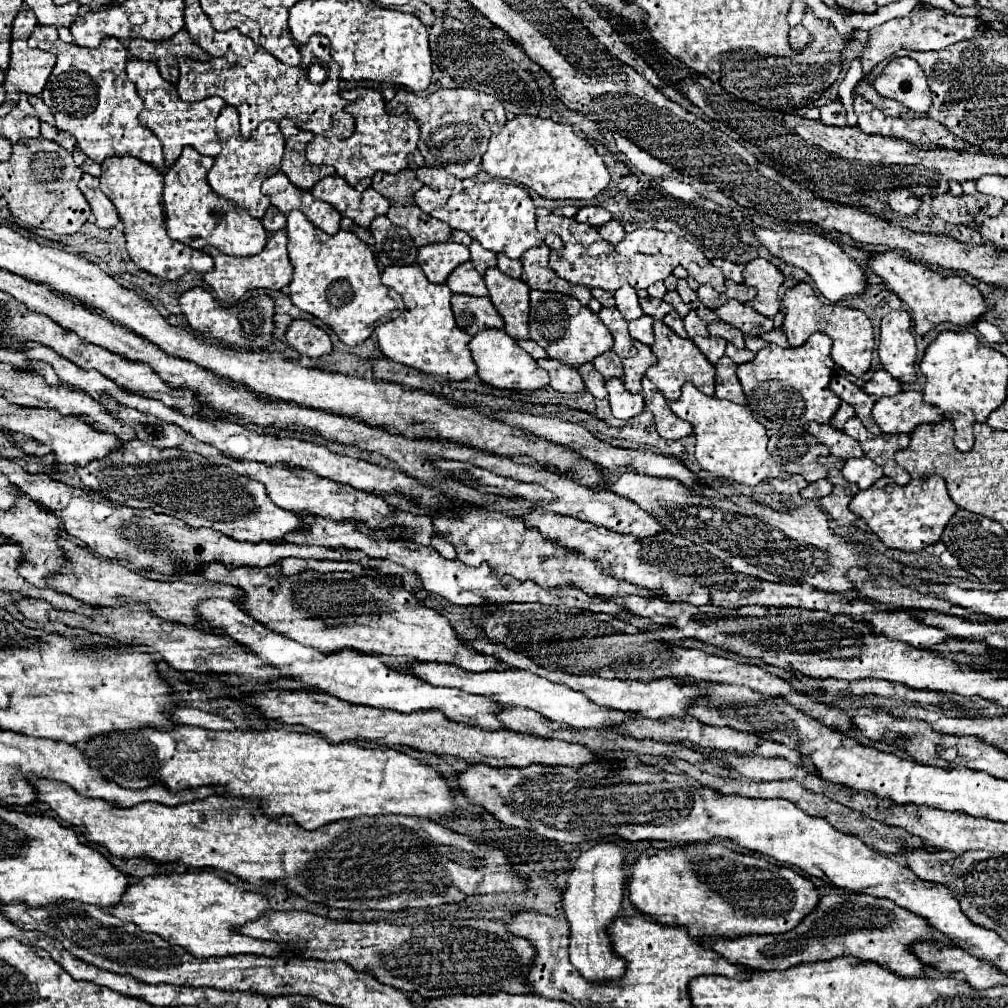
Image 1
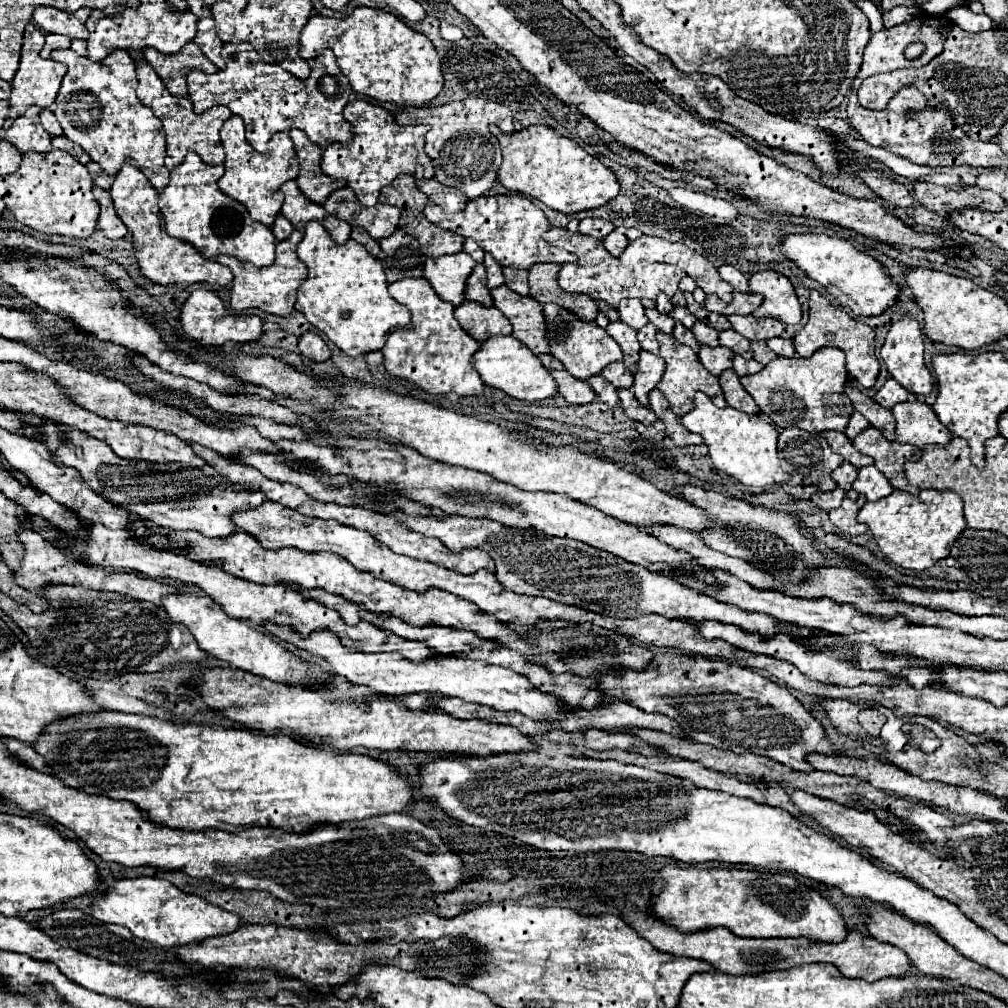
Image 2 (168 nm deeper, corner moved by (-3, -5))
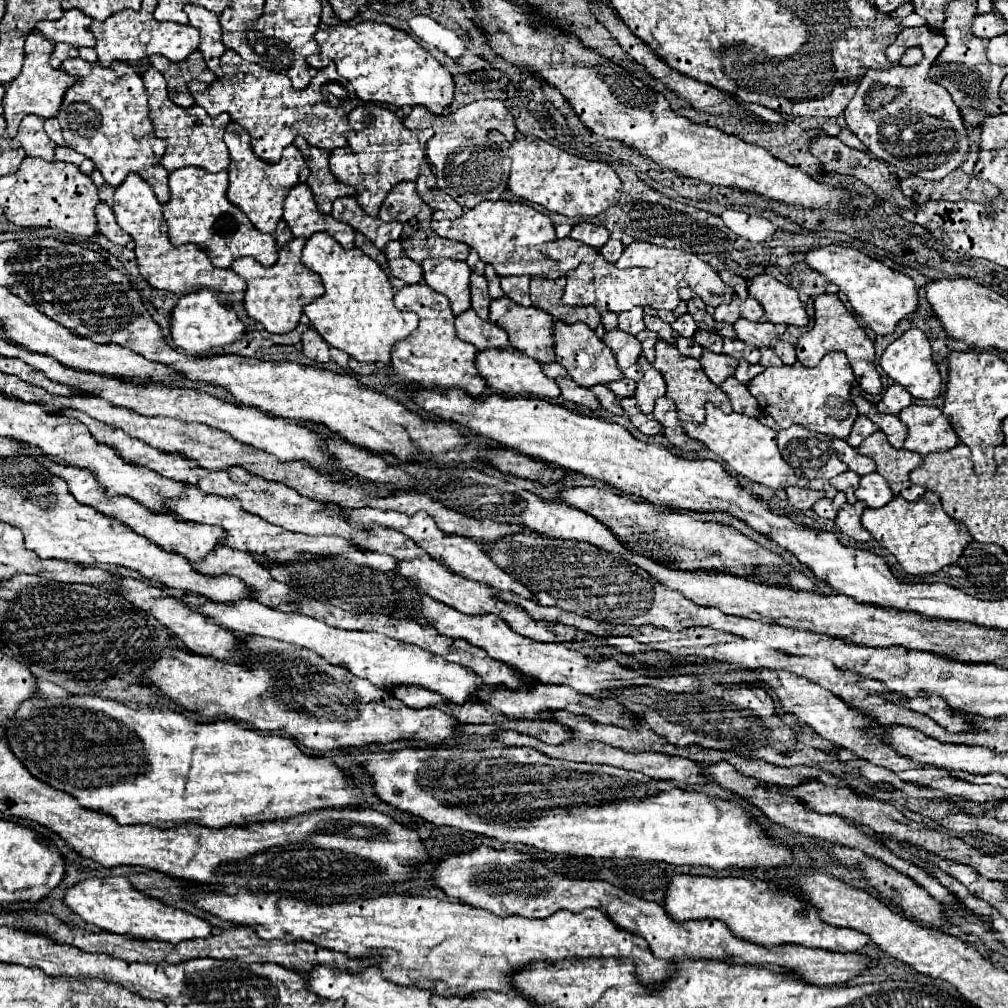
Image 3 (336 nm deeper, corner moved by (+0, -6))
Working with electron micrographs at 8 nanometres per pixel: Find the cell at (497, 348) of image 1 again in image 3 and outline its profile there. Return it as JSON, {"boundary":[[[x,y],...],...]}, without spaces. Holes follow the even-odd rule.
{"boundary":[[[507,348],[507,350],[485,350],[485,352],[477,352],[477,370],[481,372],[481,376],[487,380],[487,386],[491,386],[495,392],[499,394],[507,394],[507,396],[537,396],[537,398],[557,398],[561,394],[559,386],[555,384],[555,380],[547,378],[541,370],[541,364],[533,358],[529,358],[527,354],[521,354],[515,348]]]}

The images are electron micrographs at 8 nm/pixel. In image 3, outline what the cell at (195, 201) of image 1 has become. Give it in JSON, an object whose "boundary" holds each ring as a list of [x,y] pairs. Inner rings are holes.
{"boundary":[[[179,168],[169,176],[171,200],[163,204],[163,218],[169,226],[171,244],[197,244],[217,268],[229,268],[241,256],[253,256],[263,266],[273,266],[277,262],[275,238],[255,230],[249,218],[227,200],[227,186],[227,172],[211,174],[199,168]]]}

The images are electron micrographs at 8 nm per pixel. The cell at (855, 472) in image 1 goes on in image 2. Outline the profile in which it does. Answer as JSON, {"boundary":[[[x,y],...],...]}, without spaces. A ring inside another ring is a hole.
{"boundary":[[[874,465],[860,467],[858,477],[852,487],[854,491],[862,493],[868,501],[878,501],[880,497],[886,497],[892,491],[892,485],[888,483],[888,479]]]}

